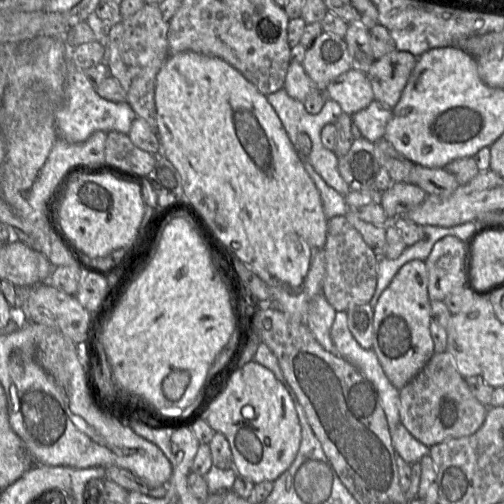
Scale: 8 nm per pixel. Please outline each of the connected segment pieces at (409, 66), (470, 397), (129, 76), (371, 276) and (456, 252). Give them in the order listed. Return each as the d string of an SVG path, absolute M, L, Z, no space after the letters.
M395 49L375 59L366 73L374 99L393 109L401 97L417 58L408 51Z
M435 352L421 371L399 389L399 394L401 423L411 435L428 447L474 434L483 425L489 408L472 394L448 352Z
M145 4L129 18L110 23L105 62L109 75L118 80L124 89L127 102L137 117L142 118L156 132L156 107L154 100L156 76L168 50L168 21L164 20L158 4Z
M335 216L328 220L324 260L322 294L336 312L346 312L350 306L370 302L377 285L378 257L345 216Z
M447 235L435 242L424 261L431 301L443 301L453 291L463 288L463 257L464 244L458 237Z

